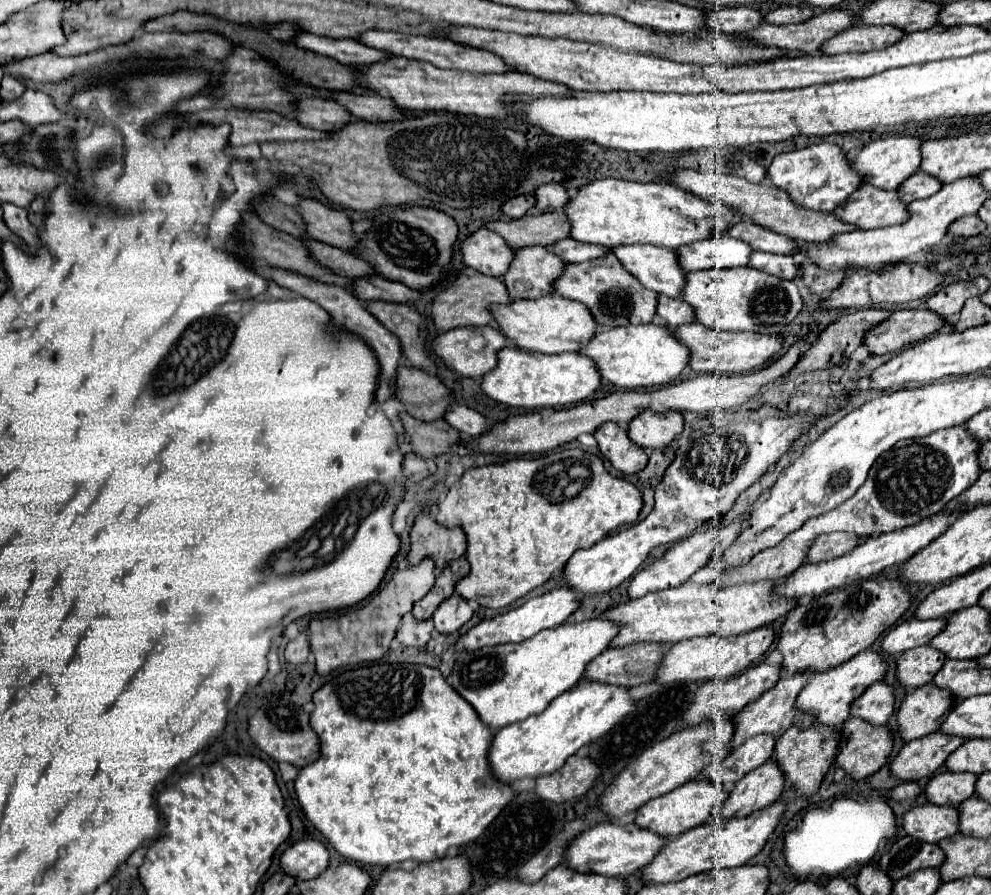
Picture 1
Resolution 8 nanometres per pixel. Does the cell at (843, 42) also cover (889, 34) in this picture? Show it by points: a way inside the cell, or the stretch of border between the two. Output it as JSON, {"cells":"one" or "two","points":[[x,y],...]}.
{"cells":"one","points":[[843,41]]}

